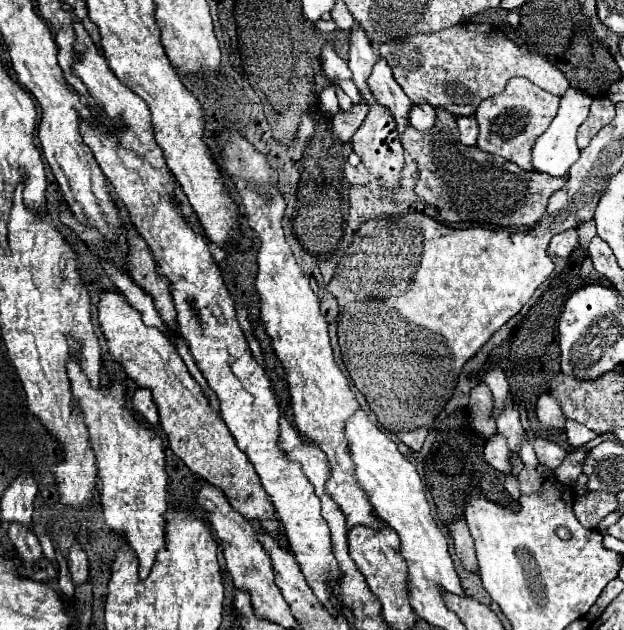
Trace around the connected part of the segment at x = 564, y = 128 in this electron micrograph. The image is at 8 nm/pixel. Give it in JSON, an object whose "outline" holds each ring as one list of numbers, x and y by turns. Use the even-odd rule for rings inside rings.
{"outline":[[574,88,574,102,578,102,578,108,574,108,574,122,552,122,548,130,536,138,532,146,532,164,536,170,548,172,550,176,564,176,578,160,576,130,588,116,592,98]]}

